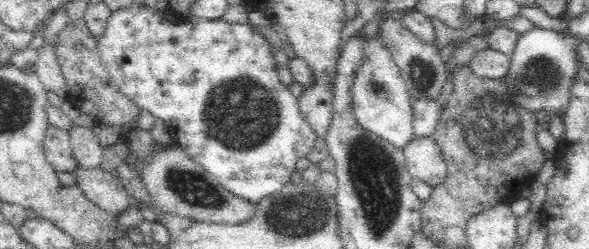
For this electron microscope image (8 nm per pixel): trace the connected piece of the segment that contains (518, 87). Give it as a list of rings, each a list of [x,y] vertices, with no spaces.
[[[538,26],[532,31],[528,31],[528,33],[521,34],[518,47],[511,54],[512,65],[510,65],[507,75],[504,77],[508,80],[508,86],[510,86],[510,92],[512,92],[512,95],[510,95],[512,100],[532,108],[535,112],[540,109],[546,109],[550,112],[550,110],[554,109],[561,113],[561,109],[568,99],[569,79],[573,72],[573,57],[571,49],[569,49],[572,42],[573,39],[567,39],[565,35],[558,35],[553,33],[553,31],[548,31]]]

